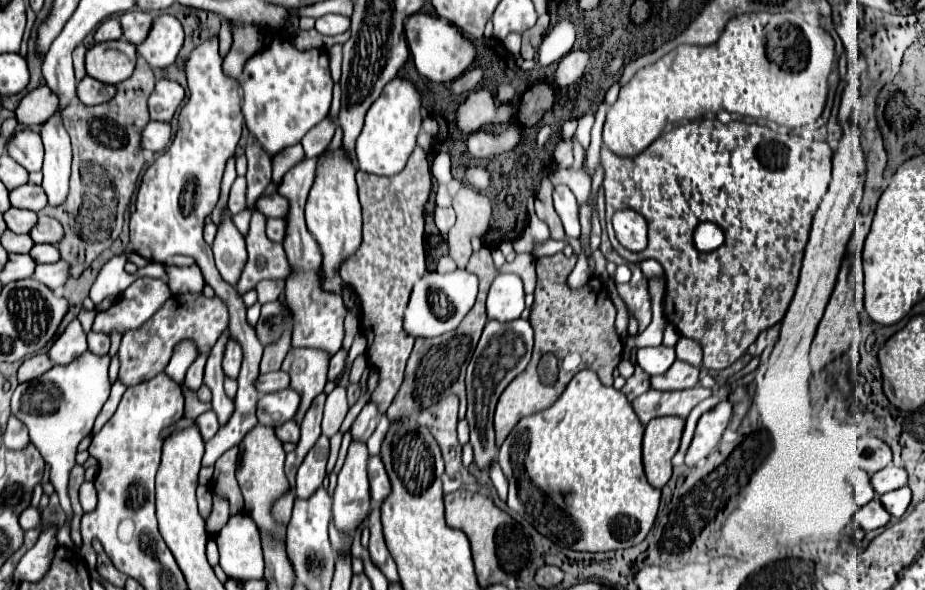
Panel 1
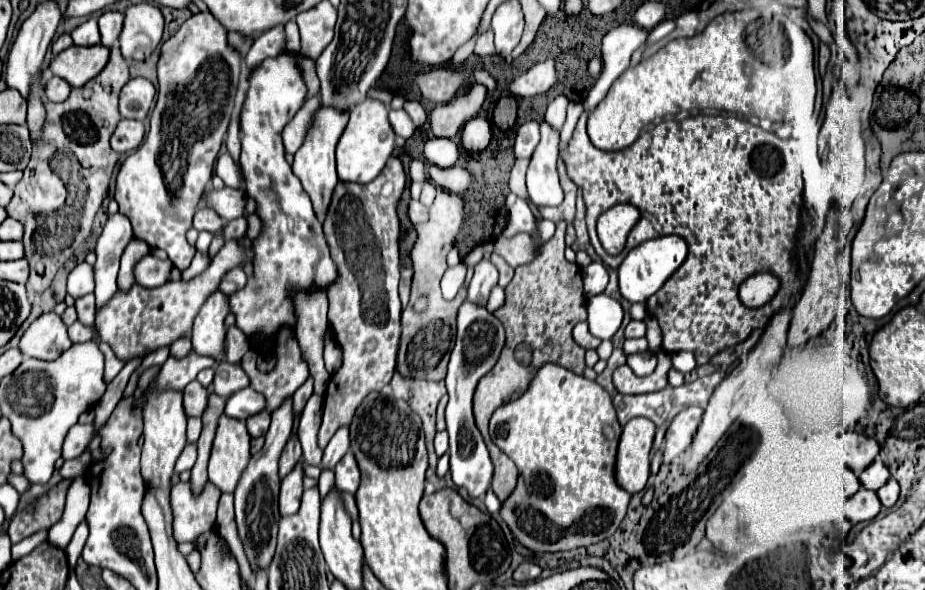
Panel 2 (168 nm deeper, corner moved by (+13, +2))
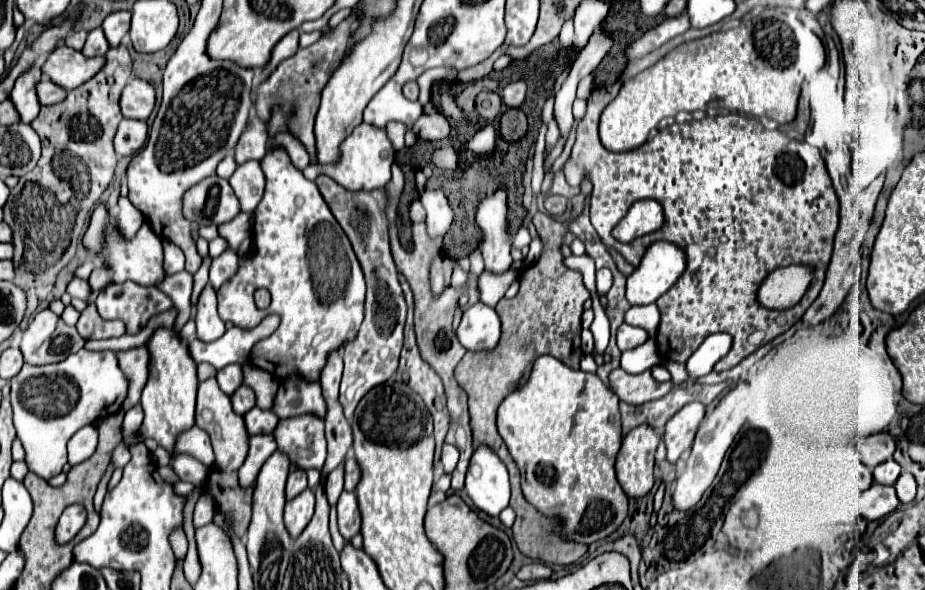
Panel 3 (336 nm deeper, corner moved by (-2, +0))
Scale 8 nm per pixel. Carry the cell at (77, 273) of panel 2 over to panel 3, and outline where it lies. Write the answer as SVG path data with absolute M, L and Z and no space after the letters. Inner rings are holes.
M75 277L75 279L69 283L67 293L69 293L71 297L75 297L75 299L89 301L89 297L91 297L93 289L91 289L91 285L89 285L89 281L87 281L87 279L79 279L79 277Z

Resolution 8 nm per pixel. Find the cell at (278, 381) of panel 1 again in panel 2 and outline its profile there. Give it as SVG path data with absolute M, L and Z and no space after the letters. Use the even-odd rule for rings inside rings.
M226 359L220 361L214 367L214 381L212 381L212 391L220 395L222 399L228 399L234 391L248 387L248 375L242 371L240 365L232 365Z

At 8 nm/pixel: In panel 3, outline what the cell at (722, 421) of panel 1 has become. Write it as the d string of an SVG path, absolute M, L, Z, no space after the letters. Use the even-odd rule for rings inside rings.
M673 417L665 425L663 441L667 445L667 459L675 463L683 451L691 449L691 441L695 439L697 427L703 421L703 417Z

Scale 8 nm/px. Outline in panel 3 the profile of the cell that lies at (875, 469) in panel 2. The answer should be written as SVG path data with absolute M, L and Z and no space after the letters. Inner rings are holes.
M893 459L885 461L883 465L879 465L879 467L873 469L873 479L879 485L893 485L899 475L901 475L901 467Z

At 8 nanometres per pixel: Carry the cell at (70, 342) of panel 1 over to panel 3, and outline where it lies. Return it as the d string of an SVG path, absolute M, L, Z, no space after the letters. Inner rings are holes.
M51 309L39 311L33 323L23 333L21 353L29 365L59 363L77 353L85 345L85 339L75 327L69 327Z

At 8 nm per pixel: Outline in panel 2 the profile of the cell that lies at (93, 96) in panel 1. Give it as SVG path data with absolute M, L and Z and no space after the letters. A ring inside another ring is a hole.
M50 77L44 85L44 93L46 93L48 101L64 101L68 97L70 89L72 87L64 79L58 79L58 77Z

